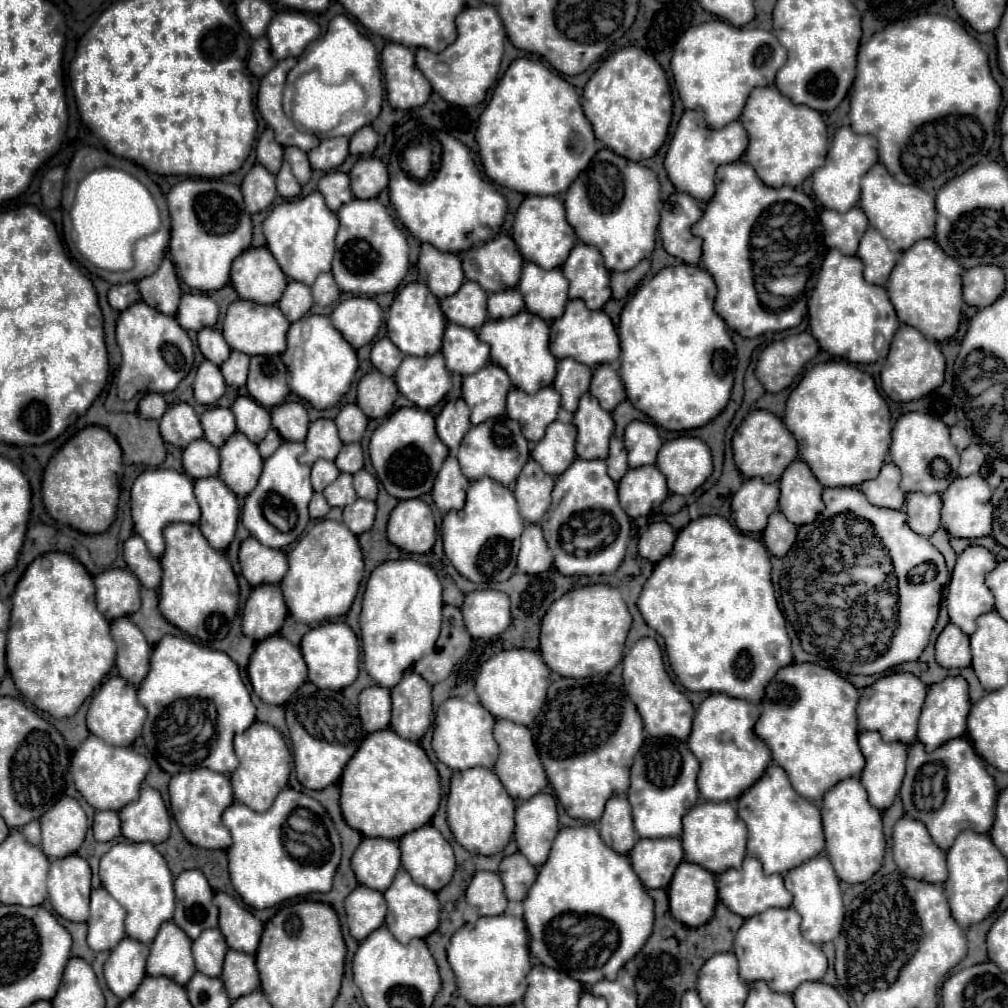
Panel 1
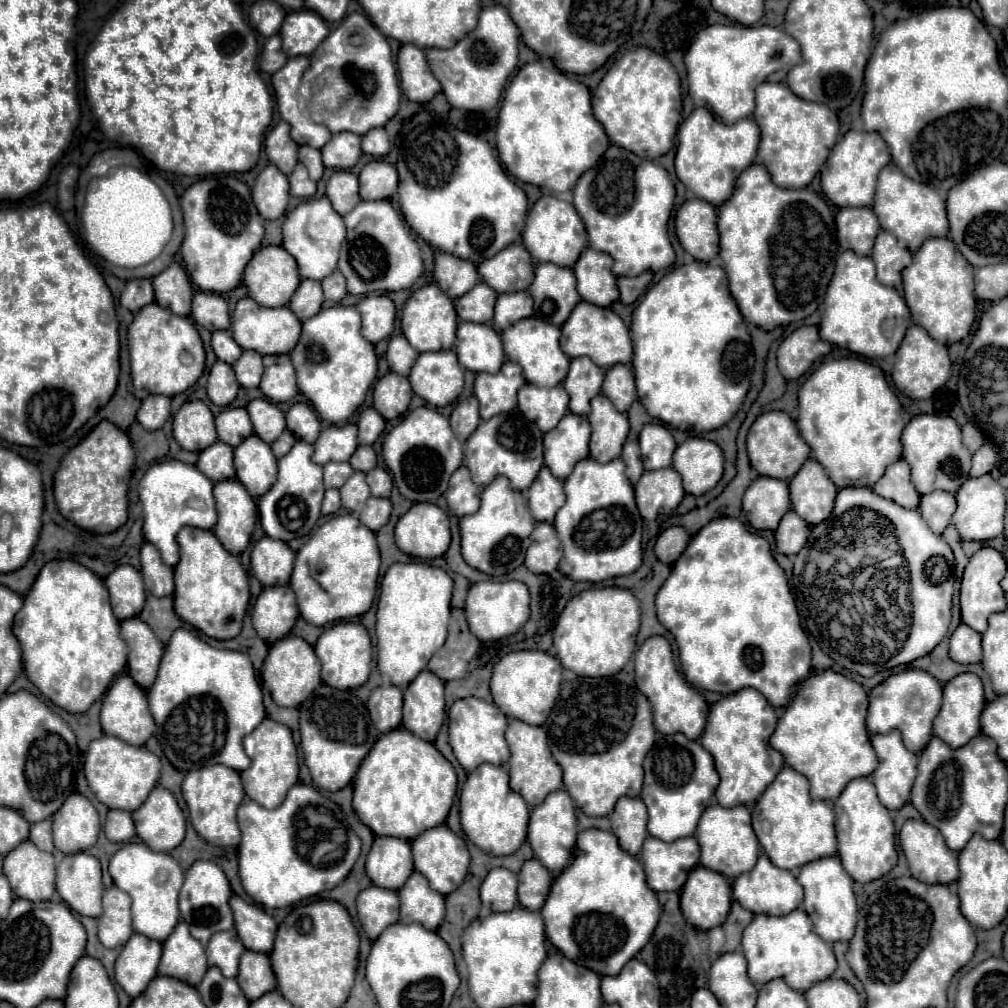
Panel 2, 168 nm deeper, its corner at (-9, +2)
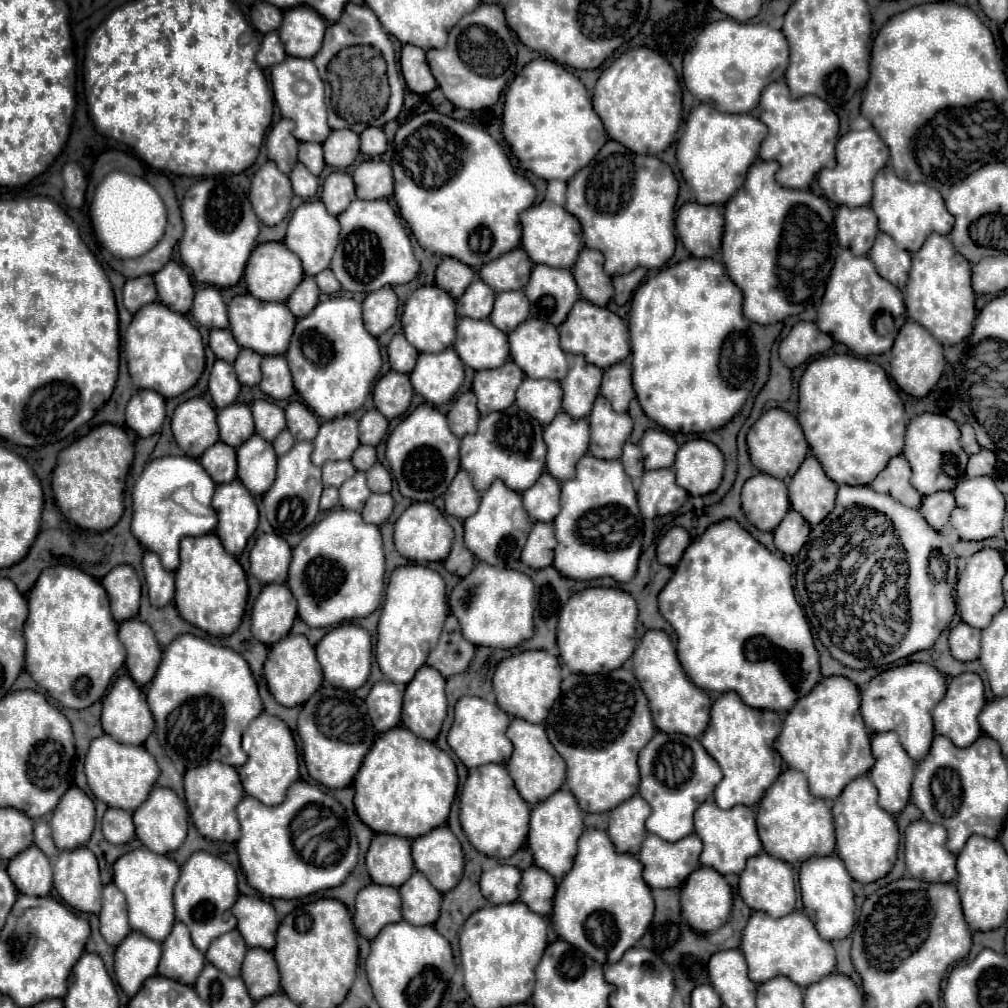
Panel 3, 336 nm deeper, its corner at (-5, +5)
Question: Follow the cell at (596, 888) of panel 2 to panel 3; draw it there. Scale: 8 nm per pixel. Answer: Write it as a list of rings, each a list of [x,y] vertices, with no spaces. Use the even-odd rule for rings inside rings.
[[[583,830],[573,868],[563,876],[555,892],[551,910],[555,934],[601,964],[609,964],[613,948],[613,962],[617,962],[625,950],[641,940],[653,920],[653,896],[641,872],[643,864],[631,854],[619,854],[605,830]]]

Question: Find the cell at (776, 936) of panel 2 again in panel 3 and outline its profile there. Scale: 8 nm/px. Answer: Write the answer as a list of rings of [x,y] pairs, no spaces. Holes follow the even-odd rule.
[[[753,912],[743,928],[741,950],[745,944],[745,960],[749,964],[749,978],[755,984],[767,982],[775,976],[787,976],[801,988],[831,974],[835,970],[835,950],[831,942],[823,940],[815,924],[803,912],[791,912],[783,918],[771,918],[765,912]]]

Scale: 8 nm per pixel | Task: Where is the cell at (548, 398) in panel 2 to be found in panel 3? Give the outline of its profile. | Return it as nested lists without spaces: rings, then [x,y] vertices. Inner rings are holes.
[[[525,378],[517,390],[517,406],[547,426],[561,410],[563,390],[553,380]]]

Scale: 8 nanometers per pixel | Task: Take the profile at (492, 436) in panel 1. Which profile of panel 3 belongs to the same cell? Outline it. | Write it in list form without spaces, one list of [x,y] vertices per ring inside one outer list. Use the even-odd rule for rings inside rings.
[[[509,406],[503,412],[491,412],[479,420],[475,434],[461,438],[461,468],[471,474],[477,490],[487,490],[493,480],[503,480],[511,490],[523,492],[535,484],[535,478],[545,468],[547,446],[543,442],[543,426],[519,406]]]

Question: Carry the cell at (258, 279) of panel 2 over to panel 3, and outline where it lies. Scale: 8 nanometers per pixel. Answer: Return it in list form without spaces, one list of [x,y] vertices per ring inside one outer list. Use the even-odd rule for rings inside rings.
[[[265,242],[259,244],[247,262],[245,268],[245,282],[247,290],[253,298],[265,300],[265,302],[285,302],[291,296],[291,290],[303,280],[303,268],[299,262],[299,256],[295,256],[291,250],[287,250],[281,242]]]

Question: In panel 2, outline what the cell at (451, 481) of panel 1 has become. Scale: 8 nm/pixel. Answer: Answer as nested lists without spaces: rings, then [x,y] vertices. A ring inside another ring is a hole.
[[[461,465],[451,475],[445,499],[447,499],[447,505],[453,515],[465,517],[479,509],[479,493],[481,493],[481,489],[471,481],[469,469],[465,465]]]

